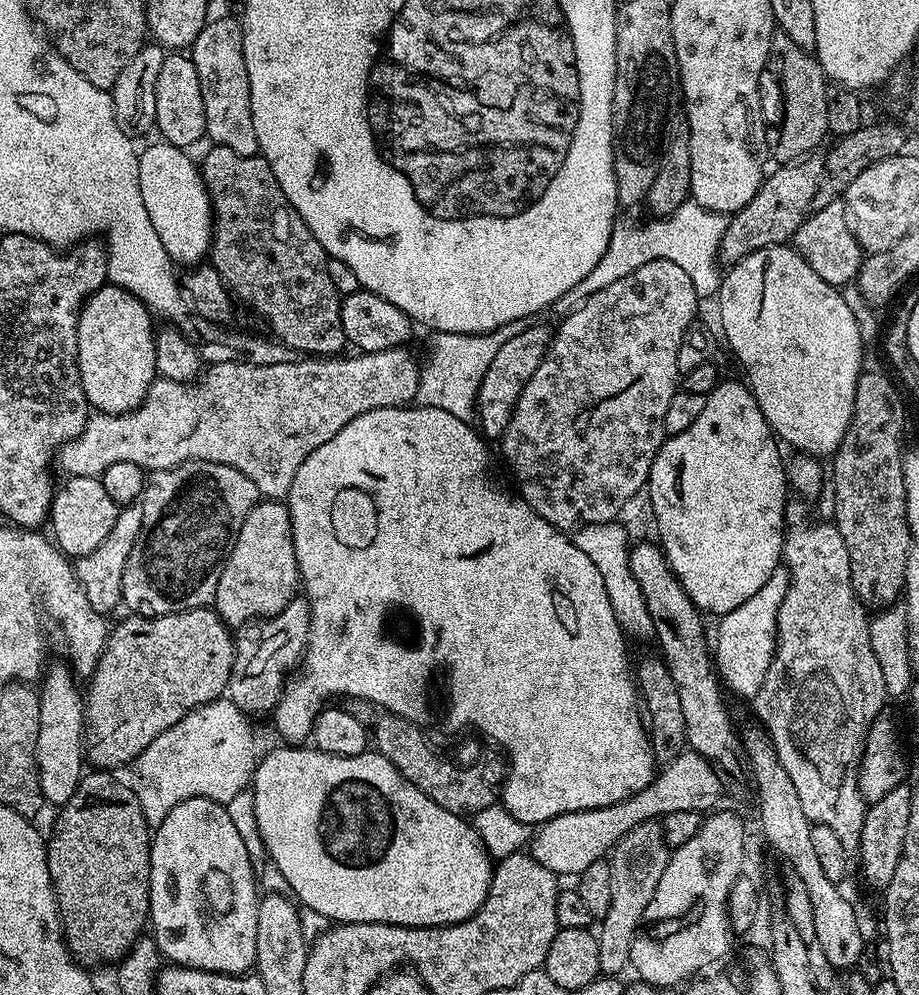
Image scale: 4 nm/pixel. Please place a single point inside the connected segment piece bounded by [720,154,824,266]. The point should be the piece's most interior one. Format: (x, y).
(784, 200)

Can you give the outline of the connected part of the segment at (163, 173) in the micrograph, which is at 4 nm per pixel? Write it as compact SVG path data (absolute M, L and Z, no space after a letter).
M157 142L150 145L145 152L143 149L139 153L138 182L146 214L150 214L150 222L154 222L154 230L158 230L158 238L162 238L168 257L177 265L195 266L209 255L212 246L212 199L208 196L197 161L192 161L188 155L185 149L175 148L173 144Z

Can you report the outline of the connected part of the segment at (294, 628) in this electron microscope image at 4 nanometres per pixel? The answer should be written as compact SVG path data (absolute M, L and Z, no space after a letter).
M294 598L278 614L262 620L248 620L234 632L236 653L230 670L227 699L234 701L241 712L268 712L275 709L284 692L292 667L301 663L308 650L308 601Z

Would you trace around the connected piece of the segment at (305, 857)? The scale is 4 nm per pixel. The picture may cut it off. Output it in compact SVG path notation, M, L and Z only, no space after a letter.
M311 746L284 747L288 748L276 748L273 752L268 752L265 756L263 753L263 755L259 757L256 765L256 773L252 775L252 782L250 785L250 793L252 792L252 816L256 819L256 832L260 835L260 840L264 843L265 850L268 851L267 859L274 866L278 866L278 870L282 870L282 878L286 878L286 882L288 883L288 892L291 893L303 907L314 910L318 914L322 914L329 922L339 922L342 924L401 924L403 928L440 928L443 924L461 924L462 921L470 919L471 916L475 916L478 909L482 906L482 902L488 896L488 887L492 881L492 873L494 871L494 860L493 857L489 856L488 851L484 849L482 838L476 833L475 827L473 827L469 821L467 824L467 822L464 821L467 819L465 819L461 813L451 812L442 806L438 806L438 802L434 802L434 798L422 794L422 790L418 790L418 786L414 786L410 783L385 756L381 756L380 753L375 750L369 750L357 756L335 756L334 754L319 752L317 748Z

